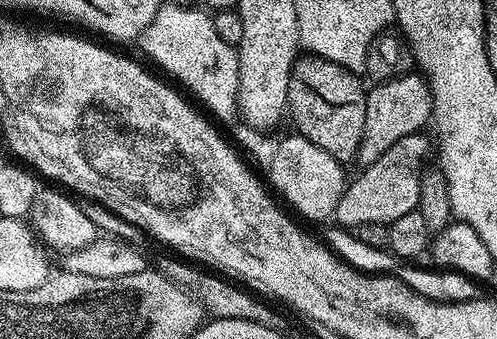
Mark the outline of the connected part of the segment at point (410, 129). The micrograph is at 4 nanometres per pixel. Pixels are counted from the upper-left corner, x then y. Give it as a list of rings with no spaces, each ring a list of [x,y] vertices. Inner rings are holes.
[[[405,73],[385,82],[375,82],[366,93],[364,137],[360,141],[357,162],[360,161],[362,167],[372,165],[372,161],[376,161],[380,153],[392,149],[400,137],[419,134],[423,130],[422,126],[431,122],[433,109],[430,84],[421,74]]]

